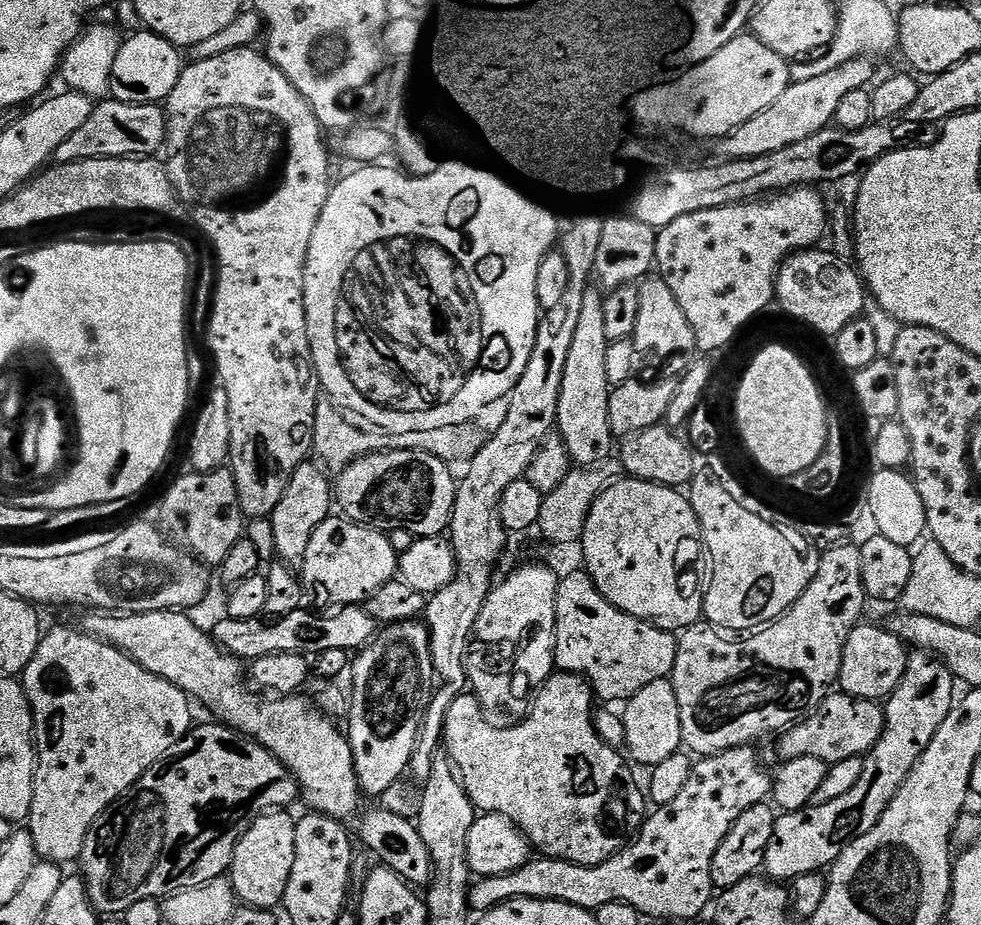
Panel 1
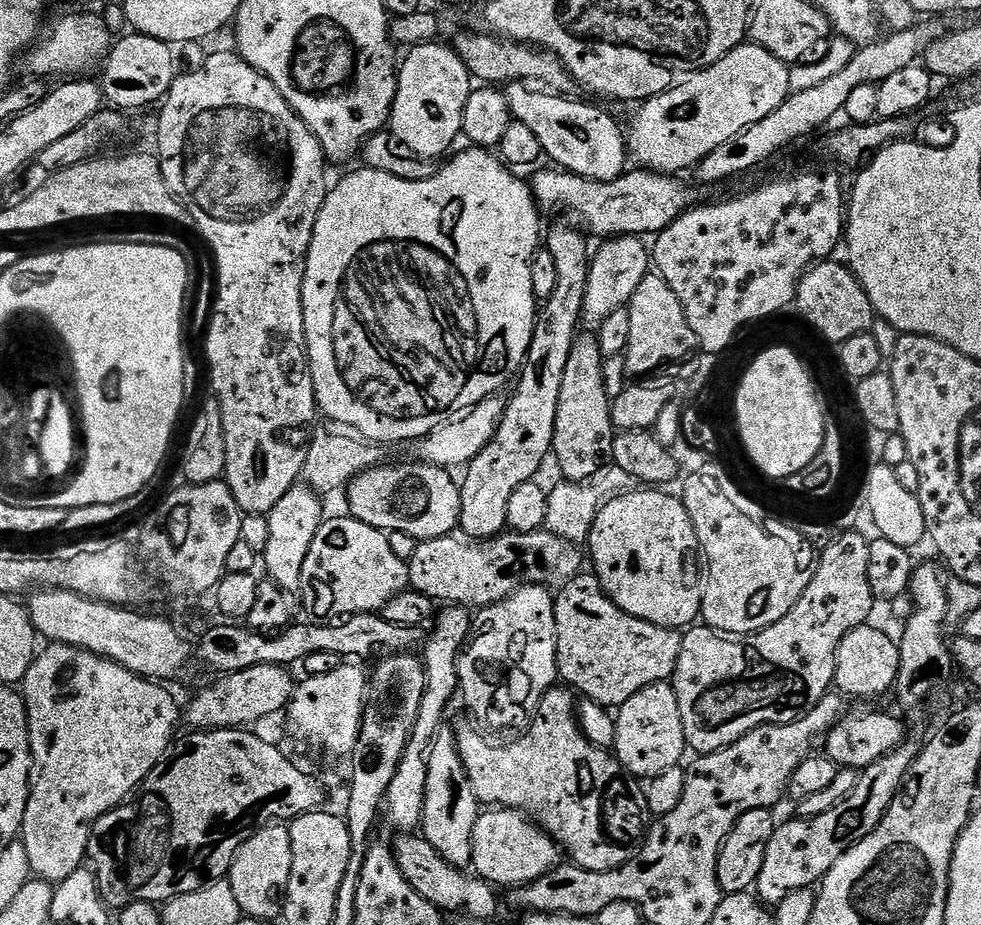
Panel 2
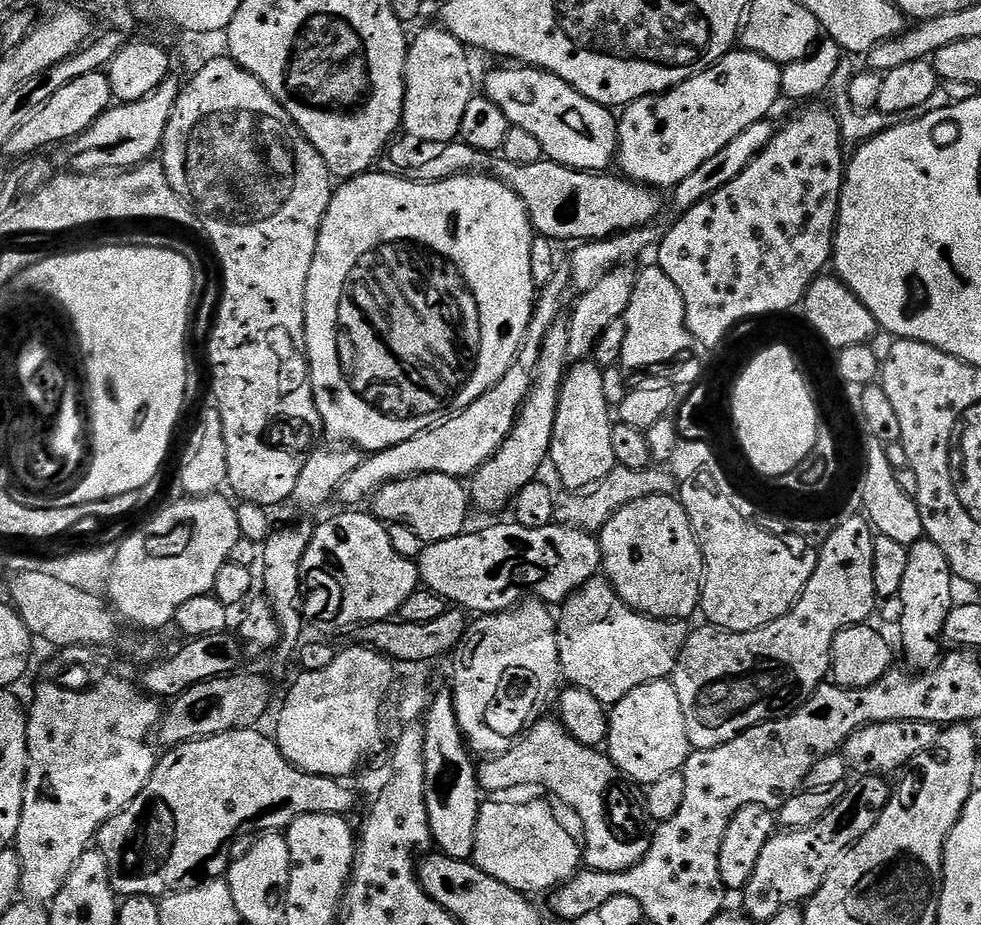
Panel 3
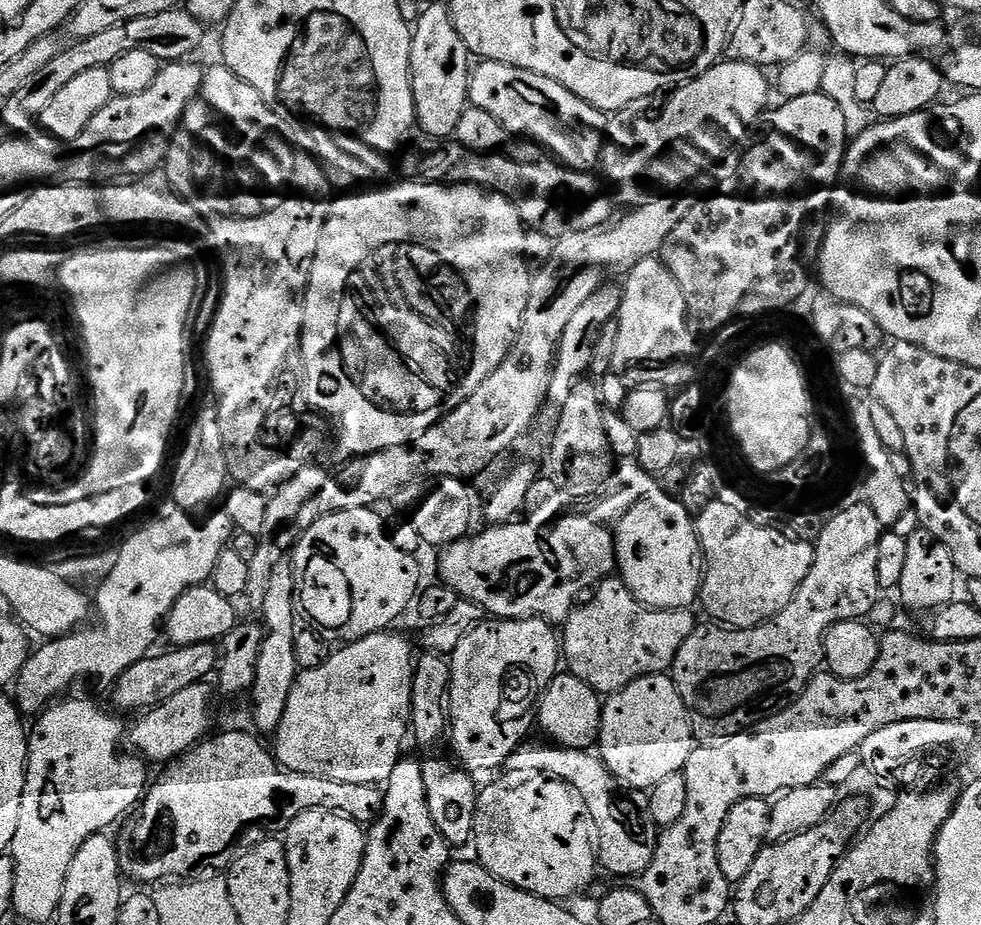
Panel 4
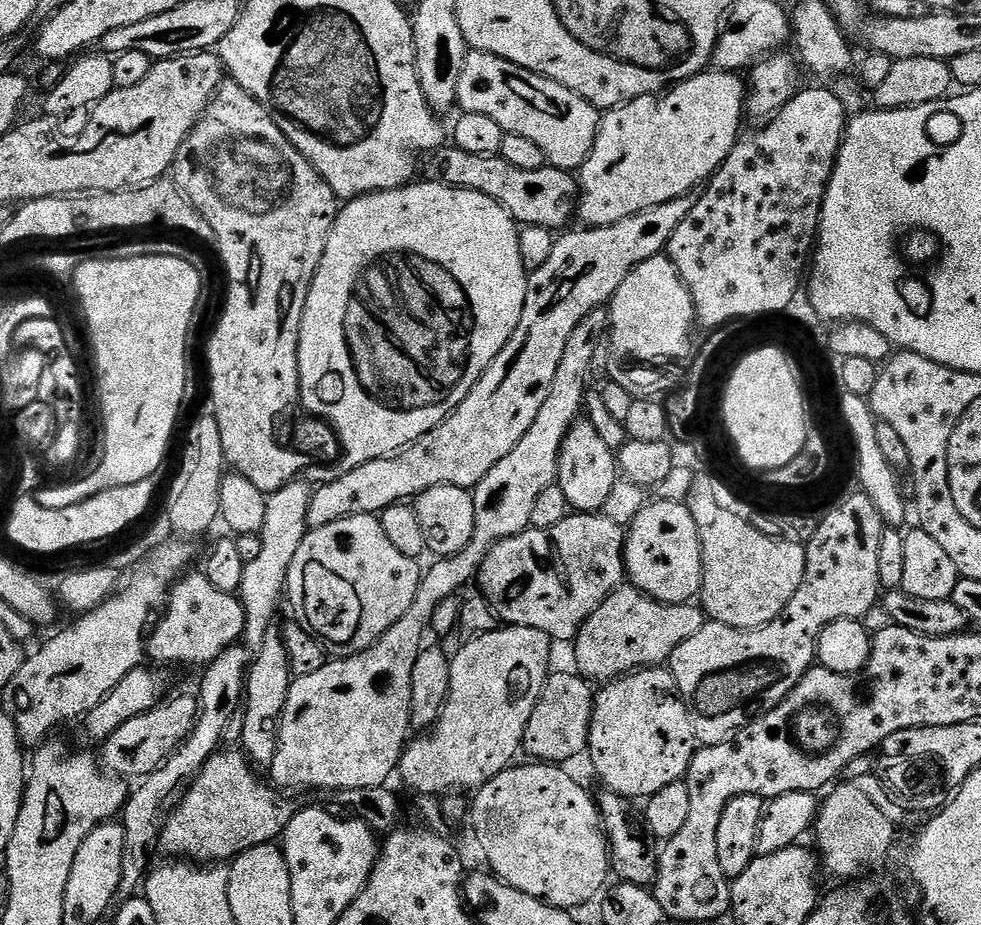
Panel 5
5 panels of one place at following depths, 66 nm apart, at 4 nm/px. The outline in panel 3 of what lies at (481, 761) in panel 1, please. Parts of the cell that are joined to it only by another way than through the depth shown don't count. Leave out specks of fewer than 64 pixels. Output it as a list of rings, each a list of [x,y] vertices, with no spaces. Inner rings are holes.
[[[559,719],[538,720],[507,752],[493,755],[479,765],[481,789],[492,792],[488,794],[508,794],[511,788],[523,784],[541,784],[580,815],[584,823],[582,860],[591,871],[621,872],[642,862],[648,852],[650,828],[647,828],[641,793],[628,792],[629,781],[611,756],[575,740]]]

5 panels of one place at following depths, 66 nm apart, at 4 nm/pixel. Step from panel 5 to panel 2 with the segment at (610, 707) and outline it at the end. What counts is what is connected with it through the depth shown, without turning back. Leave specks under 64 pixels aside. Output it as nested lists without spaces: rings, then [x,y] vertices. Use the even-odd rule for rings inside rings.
[[[671,683],[646,686],[634,698],[630,698],[615,713],[616,743],[614,755],[624,771],[637,778],[651,778],[681,763],[686,745],[682,730],[682,714],[678,710],[678,698]]]

